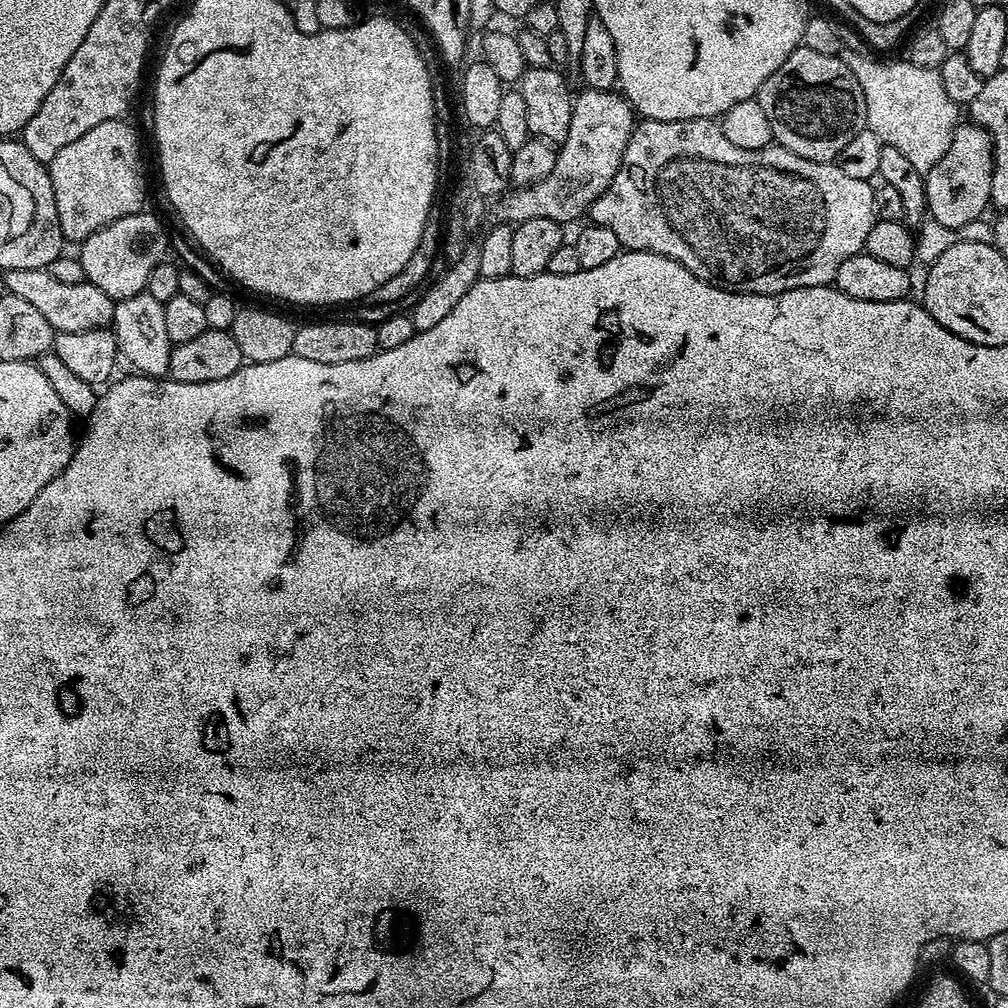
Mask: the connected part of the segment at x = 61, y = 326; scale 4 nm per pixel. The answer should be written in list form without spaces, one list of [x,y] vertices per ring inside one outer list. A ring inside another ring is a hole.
[[[31,268],[30,270],[7,269],[3,273],[7,294],[18,294],[25,302],[34,305],[46,317],[46,322],[57,332],[81,332],[106,328],[111,325],[115,303],[98,286],[87,282],[70,286],[66,282],[58,282],[50,278],[47,268]]]

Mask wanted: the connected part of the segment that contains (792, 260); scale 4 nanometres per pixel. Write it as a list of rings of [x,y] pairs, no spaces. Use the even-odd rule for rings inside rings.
[[[712,118],[641,119],[633,127],[624,160],[620,163],[618,174],[614,174],[614,182],[610,182],[608,189],[593,202],[590,209],[590,220],[591,223],[606,226],[606,230],[614,230],[621,249],[630,252],[662,254],[686,266],[690,274],[702,278],[708,284],[714,284],[732,292],[754,293],[759,296],[777,296],[786,290],[798,290],[823,284],[831,285],[838,274],[838,266],[842,266],[846,258],[859,256],[864,252],[866,234],[870,234],[870,230],[877,221],[874,210],[874,187],[869,181],[862,178],[850,178],[841,170],[839,163],[807,160],[779,146],[769,146],[762,150],[742,150],[727,140],[726,134],[722,134],[719,123]]]

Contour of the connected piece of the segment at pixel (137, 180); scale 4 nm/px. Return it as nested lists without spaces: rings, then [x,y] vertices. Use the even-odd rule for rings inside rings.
[[[122,119],[94,126],[94,130],[70,142],[70,146],[66,146],[47,165],[65,241],[83,242],[112,222],[145,211],[148,180],[140,161],[140,140],[128,123],[127,119]]]

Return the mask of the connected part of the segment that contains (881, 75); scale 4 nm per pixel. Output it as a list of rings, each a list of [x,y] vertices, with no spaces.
[[[848,50],[842,59],[854,78],[858,78],[858,86],[862,86],[868,127],[878,134],[883,144],[894,146],[894,150],[901,152],[919,172],[927,174],[942,154],[950,150],[952,136],[958,127],[958,105],[946,95],[937,69],[914,66],[903,58],[888,60],[892,58],[877,58],[864,52]]]

